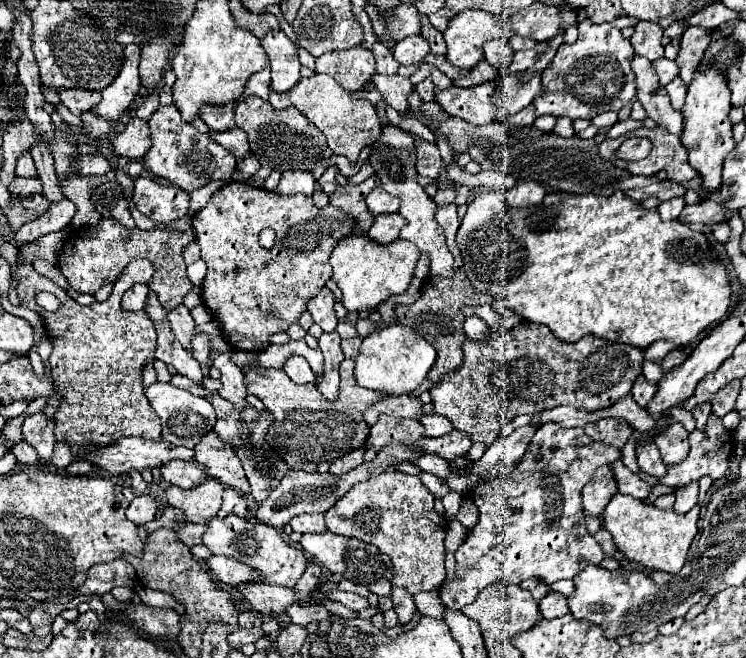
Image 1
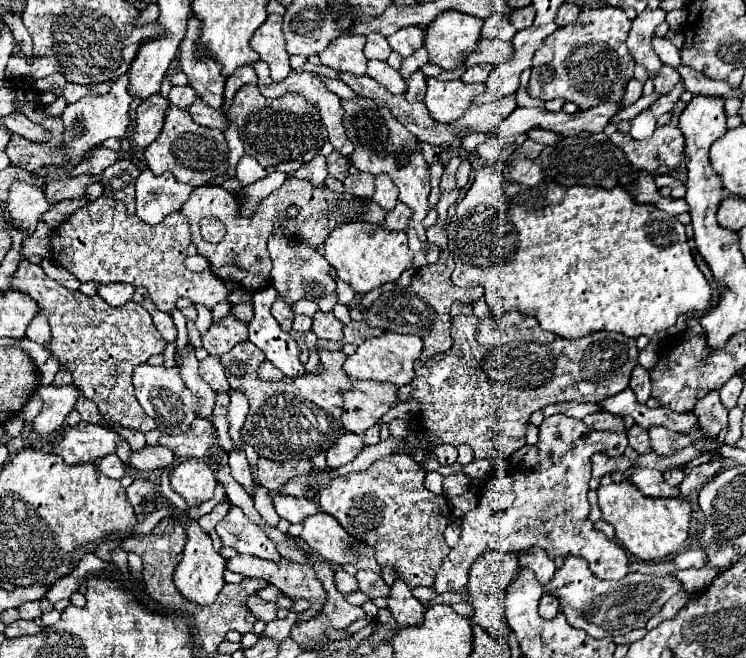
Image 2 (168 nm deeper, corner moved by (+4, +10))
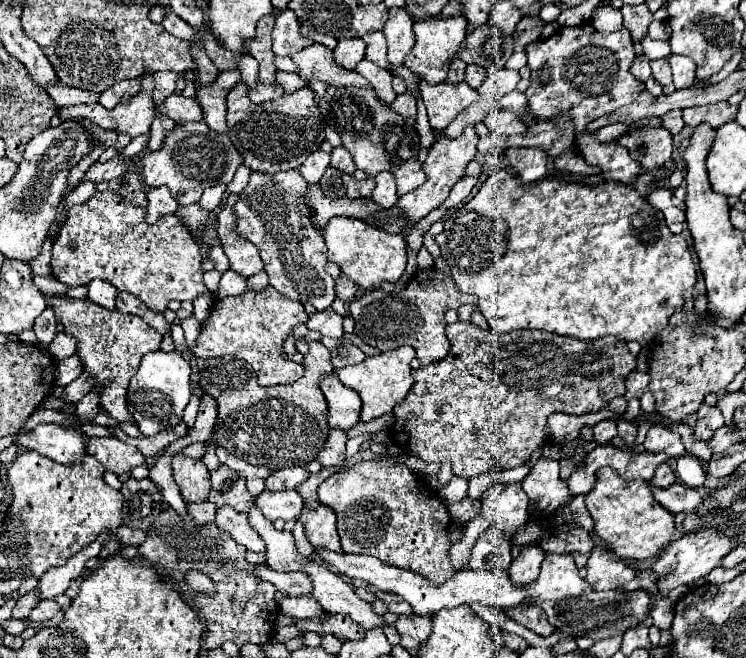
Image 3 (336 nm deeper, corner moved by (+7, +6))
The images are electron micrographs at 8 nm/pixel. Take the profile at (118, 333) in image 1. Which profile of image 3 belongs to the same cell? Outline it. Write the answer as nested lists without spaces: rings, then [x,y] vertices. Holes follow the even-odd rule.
[[[52,297],[48,299],[48,305],[54,309],[56,319],[64,325],[64,331],[76,337],[78,357],[84,363],[84,373],[92,375],[96,379],[96,385],[110,379],[110,383],[104,385],[104,391],[100,395],[100,407],[108,411],[116,421],[132,421],[126,409],[126,385],[136,373],[142,357],[150,351],[160,349],[162,335],[136,315],[124,315],[116,309],[110,311],[100,305],[94,305],[88,299],[82,301],[68,297]]]

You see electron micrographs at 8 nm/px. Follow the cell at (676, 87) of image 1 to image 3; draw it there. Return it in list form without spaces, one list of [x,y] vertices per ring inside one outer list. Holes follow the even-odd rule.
[[[656,59],[650,61],[652,65],[652,77],[660,83],[660,85],[670,85],[672,83],[672,71],[670,71],[670,63],[666,59]]]

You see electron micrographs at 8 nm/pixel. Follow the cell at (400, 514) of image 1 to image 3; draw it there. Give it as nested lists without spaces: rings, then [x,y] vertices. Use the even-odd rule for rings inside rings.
[[[384,459],[358,461],[350,469],[334,473],[330,479],[326,479],[318,487],[318,499],[320,503],[332,507],[338,517],[338,535],[344,553],[372,555],[386,565],[418,573],[434,585],[446,583],[454,575],[450,561],[450,541],[446,537],[450,527],[448,509],[442,505],[442,499],[434,495],[404,463]]]

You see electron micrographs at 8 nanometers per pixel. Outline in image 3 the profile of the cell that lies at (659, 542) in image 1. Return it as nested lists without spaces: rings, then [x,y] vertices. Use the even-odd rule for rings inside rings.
[[[598,469],[594,489],[586,495],[586,507],[594,519],[594,533],[624,559],[656,557],[674,539],[674,515],[654,497],[646,481],[624,481],[614,469]]]

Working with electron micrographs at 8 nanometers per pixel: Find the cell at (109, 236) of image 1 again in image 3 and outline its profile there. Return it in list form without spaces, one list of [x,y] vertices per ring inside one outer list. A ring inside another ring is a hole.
[[[96,191],[86,203],[74,205],[68,211],[68,221],[54,241],[52,251],[52,271],[58,281],[68,287],[88,285],[94,277],[100,277],[112,283],[120,291],[128,291],[142,299],[152,311],[166,311],[168,301],[192,301],[200,293],[206,293],[206,285],[202,281],[200,269],[202,257],[198,245],[194,243],[190,229],[182,225],[176,215],[164,215],[154,225],[146,223],[146,207],[134,207],[126,197],[114,191]]]

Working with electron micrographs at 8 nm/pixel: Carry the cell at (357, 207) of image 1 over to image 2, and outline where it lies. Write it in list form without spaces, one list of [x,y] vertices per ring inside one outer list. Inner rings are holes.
[[[357,173],[357,175],[347,175],[343,181],[327,177],[325,187],[337,193],[351,193],[355,197],[369,199],[373,195],[373,181],[375,177],[371,173]]]

